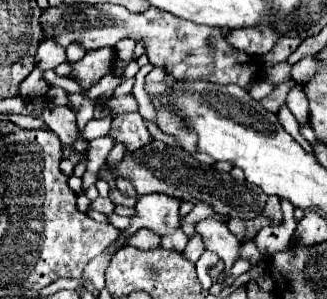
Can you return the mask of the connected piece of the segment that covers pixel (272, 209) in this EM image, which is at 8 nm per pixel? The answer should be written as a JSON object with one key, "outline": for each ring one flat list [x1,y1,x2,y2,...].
{"outline":[[269,196,269,200,267,200,267,206,265,206,263,214,265,214,265,216,271,216,271,220,273,220,273,224,275,224,275,226,277,226,277,224,281,224,281,220,283,220,283,214,281,214,281,208,279,208,279,198,275,198,275,196]]}

